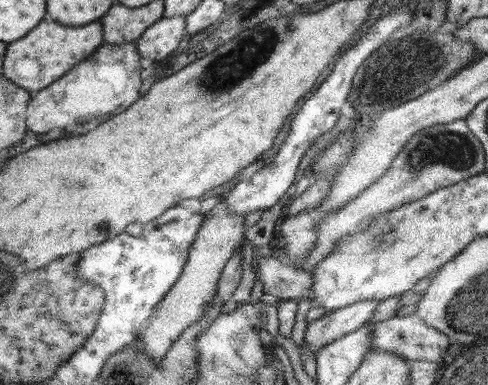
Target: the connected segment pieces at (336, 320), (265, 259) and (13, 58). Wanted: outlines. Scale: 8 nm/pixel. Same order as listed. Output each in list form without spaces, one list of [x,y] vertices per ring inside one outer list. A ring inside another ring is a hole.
[[[380,300],[352,303],[350,306],[334,310],[310,321],[304,334],[304,348],[308,348],[310,354],[316,354],[326,344],[334,342],[336,338],[358,330],[371,318],[378,303]]]
[[[260,254],[256,257],[256,278],[262,282],[263,294],[279,296],[281,300],[294,300],[297,304],[303,297],[312,298],[312,283],[314,276],[308,269],[297,268],[290,265],[283,265],[276,256]]]
[[[46,19],[32,30],[27,37],[9,43],[5,62],[5,77],[23,86],[25,89],[32,90],[32,92],[47,89],[51,84],[60,81],[66,74],[71,73],[71,70],[74,69],[76,65],[79,65],[82,61],[91,57],[92,54],[105,43],[104,23],[102,23],[102,20],[82,27],[73,27],[72,25],[64,25],[58,21]],[[26,56],[40,59],[42,65],[46,66],[46,64],[48,64],[48,66],[50,66],[50,78],[40,78],[36,80],[36,86],[34,86],[34,88],[32,88],[34,80],[18,78],[18,74],[15,72],[18,60]]]

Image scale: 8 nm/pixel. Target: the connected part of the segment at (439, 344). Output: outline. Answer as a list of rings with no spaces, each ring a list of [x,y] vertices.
[[[415,313],[370,323],[370,334],[372,334],[372,343],[370,343],[369,350],[394,352],[396,356],[400,356],[402,360],[406,360],[408,363],[414,360],[424,360],[432,363],[442,362],[450,344],[446,334],[438,332],[436,328],[426,326]]]

